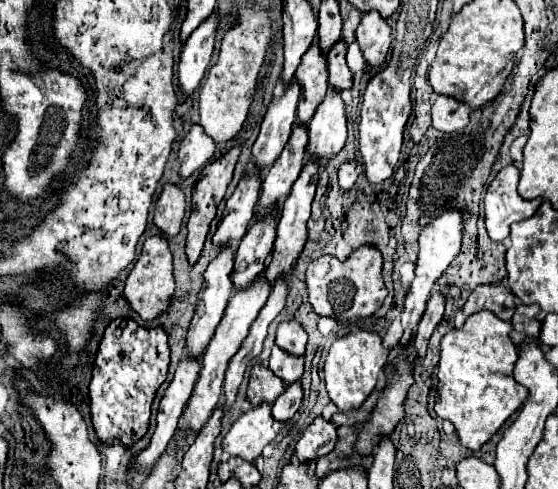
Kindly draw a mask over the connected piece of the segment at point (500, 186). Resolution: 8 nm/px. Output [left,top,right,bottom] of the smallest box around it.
[484,164,542,242]

